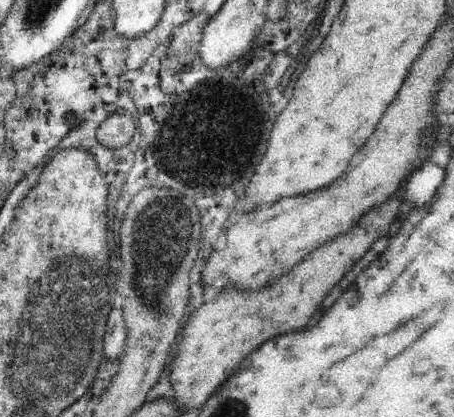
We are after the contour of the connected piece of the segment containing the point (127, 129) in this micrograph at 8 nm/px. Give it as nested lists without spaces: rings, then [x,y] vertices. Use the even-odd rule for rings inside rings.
[[[117,111],[103,121],[96,131],[96,138],[109,149],[127,145],[135,133],[135,123],[127,111]]]

